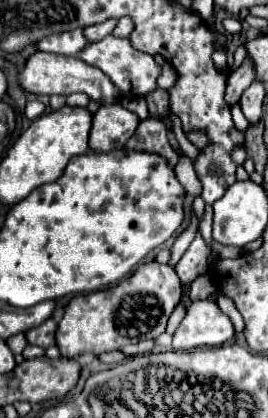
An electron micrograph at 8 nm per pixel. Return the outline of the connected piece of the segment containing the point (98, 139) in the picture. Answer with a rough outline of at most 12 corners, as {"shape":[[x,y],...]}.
{"shape":[[120,104],[92,116],[90,150],[126,144],[140,120]]}

